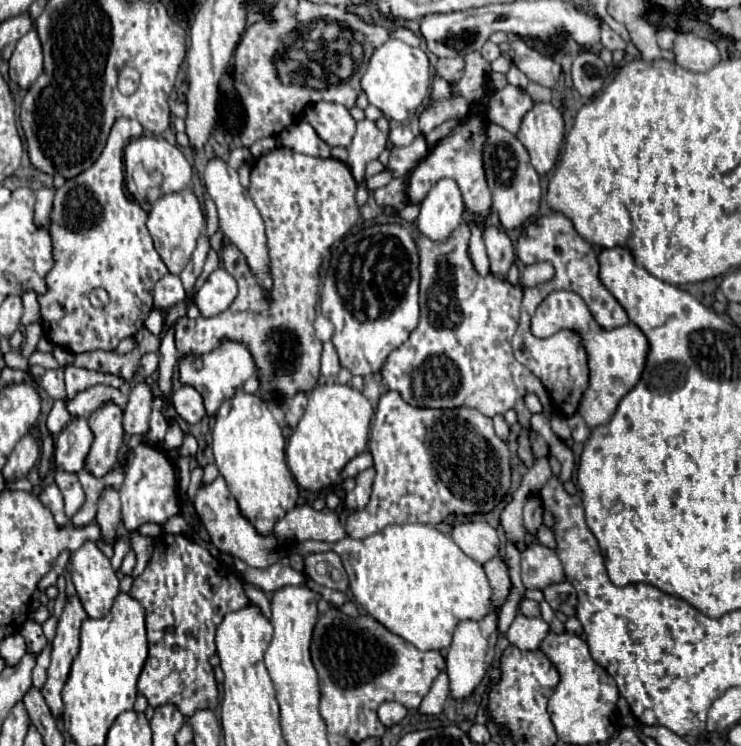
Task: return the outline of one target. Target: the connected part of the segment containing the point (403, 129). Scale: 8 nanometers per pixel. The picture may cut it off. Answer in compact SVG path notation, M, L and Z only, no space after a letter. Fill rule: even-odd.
M397 125L397 127L393 127L391 133L389 133L389 141L391 141L395 147L409 145L413 139L415 139L415 135L411 133L411 129L409 129L407 125Z

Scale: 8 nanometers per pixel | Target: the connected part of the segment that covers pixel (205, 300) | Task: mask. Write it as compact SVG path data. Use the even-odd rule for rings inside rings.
M215 269L205 285L195 295L195 305L203 317L213 317L225 311L237 297L237 281L223 269Z

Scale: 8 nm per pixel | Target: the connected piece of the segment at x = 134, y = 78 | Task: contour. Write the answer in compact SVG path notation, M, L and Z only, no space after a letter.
M131 67L121 69L121 73L119 73L119 91L123 95L131 95L137 89L137 85L139 85L139 73Z

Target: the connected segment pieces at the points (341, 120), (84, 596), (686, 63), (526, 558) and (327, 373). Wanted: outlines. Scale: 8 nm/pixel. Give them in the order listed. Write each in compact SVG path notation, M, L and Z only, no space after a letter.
M319 101L317 105L309 105L303 113L305 121L313 125L317 135L329 147L349 147L355 133L355 119L349 109L335 103Z
M85 541L85 545L71 555L71 563L71 579L87 615L107 615L119 595L119 579L111 567L111 561L97 543Z
M679 33L673 45L673 53L677 65L689 71L709 71L721 61L717 45L693 33Z
M533 541L521 553L521 579L525 589L545 589L565 579L559 557L553 549Z
M331 343L323 345L323 355L321 355L321 377L335 377L339 373L339 359L337 351Z

